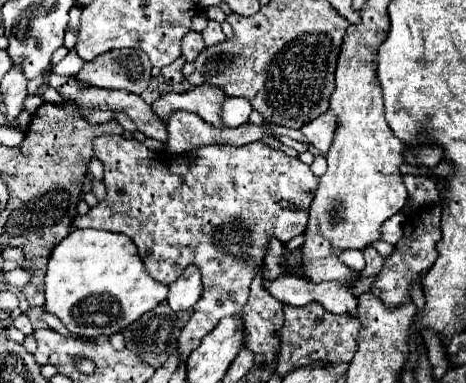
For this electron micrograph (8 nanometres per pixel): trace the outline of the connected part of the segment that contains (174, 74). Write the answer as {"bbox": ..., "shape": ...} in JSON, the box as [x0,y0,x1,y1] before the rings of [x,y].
{"bbox":[161,57,185,85],"shape":[[[179,57],[177,61],[173,61],[171,65],[167,65],[167,67],[161,69],[161,75],[163,75],[163,79],[165,79],[169,85],[173,85],[173,83],[181,83],[181,81],[183,81],[183,73],[181,73],[183,63],[185,63],[185,59]]]}

